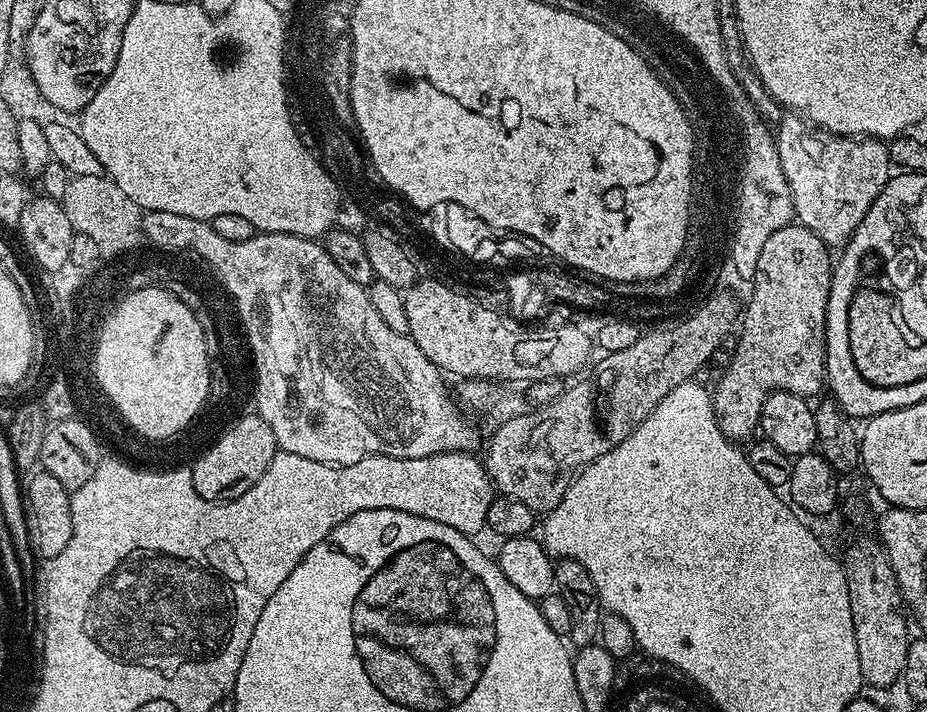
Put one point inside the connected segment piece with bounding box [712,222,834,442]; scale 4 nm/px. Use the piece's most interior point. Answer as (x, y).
(783, 348)

